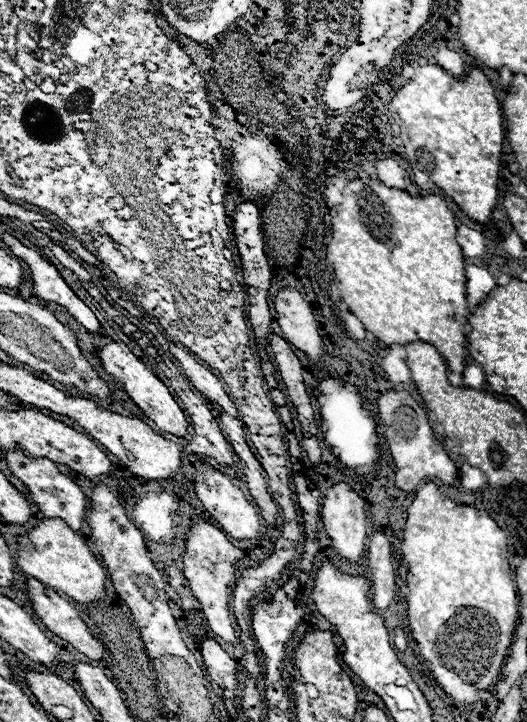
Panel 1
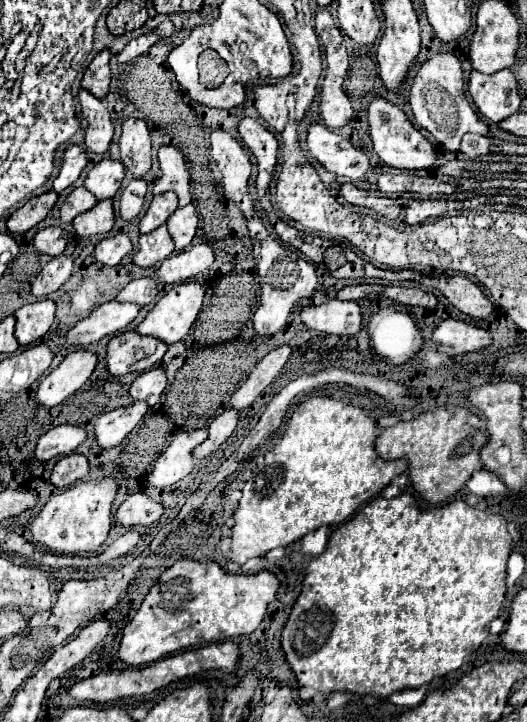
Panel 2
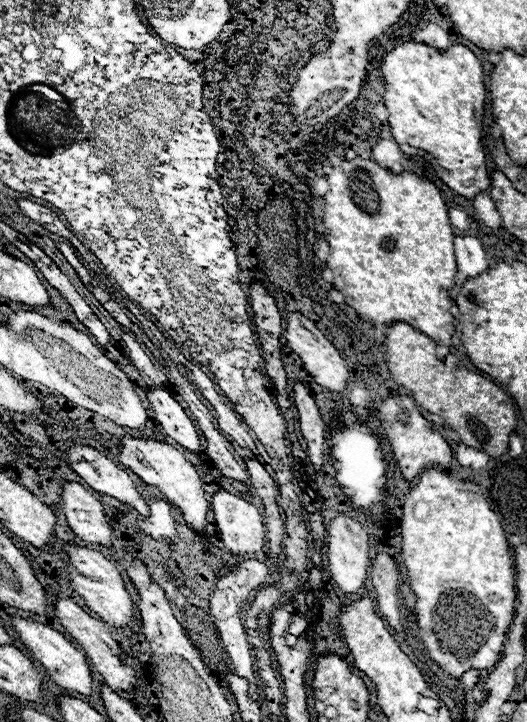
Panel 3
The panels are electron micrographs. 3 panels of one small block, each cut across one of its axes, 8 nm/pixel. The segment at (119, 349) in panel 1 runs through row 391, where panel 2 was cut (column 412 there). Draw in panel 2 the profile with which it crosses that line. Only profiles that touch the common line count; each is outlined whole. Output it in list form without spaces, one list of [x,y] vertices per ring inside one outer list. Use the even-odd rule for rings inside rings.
[[[376,98],[368,106],[368,126],[370,136],[374,142],[376,154],[382,158],[384,164],[400,168],[400,170],[420,170],[420,168],[432,168],[436,160],[436,150],[428,142],[428,138],[412,126],[408,116],[400,110],[400,106],[392,104],[386,98]]]

